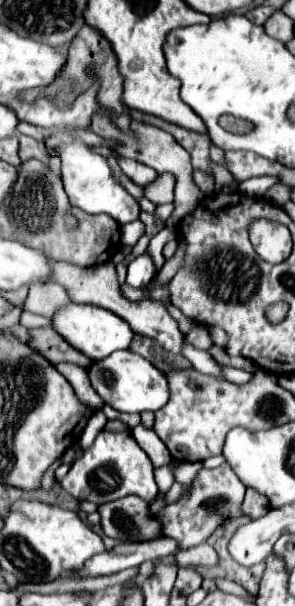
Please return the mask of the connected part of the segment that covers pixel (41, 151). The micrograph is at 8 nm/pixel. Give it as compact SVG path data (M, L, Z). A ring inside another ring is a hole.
M21 136L19 138L19 158L25 162L29 158L39 158L43 160L45 156L49 156L47 148L43 142L37 142L35 138L29 138L29 136Z

